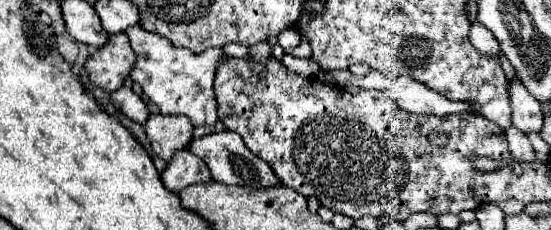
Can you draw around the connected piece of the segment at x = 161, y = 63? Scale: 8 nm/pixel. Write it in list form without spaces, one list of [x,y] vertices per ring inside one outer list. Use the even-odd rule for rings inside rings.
[[[132,26],[126,30],[132,50],[136,54],[136,66],[130,78],[142,88],[142,92],[160,108],[162,114],[188,116],[194,126],[214,126],[216,116],[216,96],[214,96],[214,74],[216,62],[224,58],[220,48],[210,48],[202,54],[190,54],[190,50],[174,48],[158,34],[142,30],[142,26]]]

